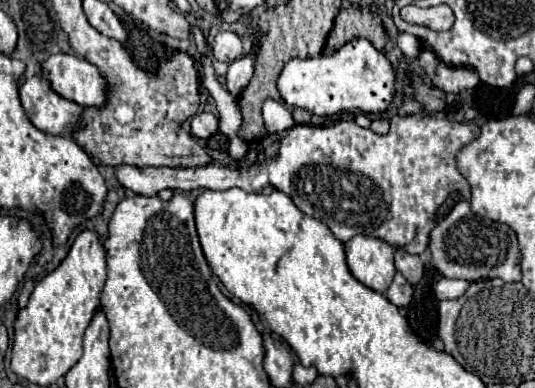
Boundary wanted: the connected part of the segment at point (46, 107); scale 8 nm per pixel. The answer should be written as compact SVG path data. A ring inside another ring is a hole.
M42 73L26 79L18 91L28 119L36 129L44 133L66 135L82 117L82 107L56 95Z

